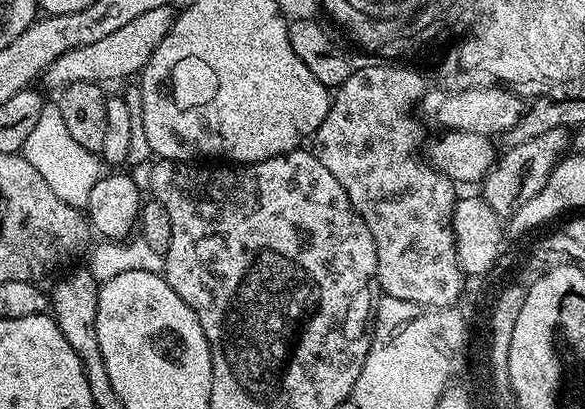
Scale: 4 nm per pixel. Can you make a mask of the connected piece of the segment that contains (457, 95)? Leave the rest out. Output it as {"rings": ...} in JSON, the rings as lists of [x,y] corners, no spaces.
{"rings":[[[476,85],[470,89],[446,91],[444,88],[430,88],[419,102],[419,109],[431,121],[442,125],[442,130],[458,129],[459,131],[475,131],[475,135],[483,135],[490,139],[504,135],[525,114],[526,102],[510,88],[495,85]]]}

